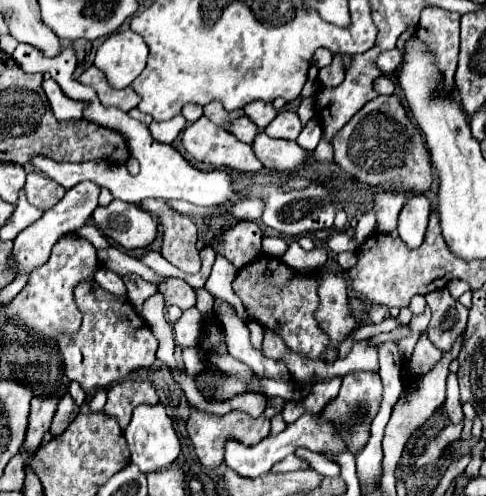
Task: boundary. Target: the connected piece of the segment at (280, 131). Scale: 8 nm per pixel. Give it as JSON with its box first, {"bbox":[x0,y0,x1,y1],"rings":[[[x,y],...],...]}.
{"bbox":[264,110,302,140],"rings":[[[280,110],[278,116],[264,128],[264,132],[272,138],[286,138],[286,140],[296,140],[302,130],[302,122],[296,112],[292,110]]]}

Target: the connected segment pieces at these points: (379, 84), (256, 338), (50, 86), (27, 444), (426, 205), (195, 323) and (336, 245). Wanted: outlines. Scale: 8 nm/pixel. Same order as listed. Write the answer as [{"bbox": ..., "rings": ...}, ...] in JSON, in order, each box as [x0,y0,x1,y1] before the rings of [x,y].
[{"bbox":[374,76,396,94],"rings":[[[380,76],[380,78],[376,78],[376,82],[374,82],[374,90],[376,90],[378,94],[394,94],[396,84],[394,84],[388,76]]]},{"bbox":[248,320,264,350],"rings":[[[250,320],[248,322],[248,328],[250,328],[250,340],[252,340],[252,346],[256,346],[260,350],[260,342],[264,338],[264,326],[258,324],[256,320]]]},{"bbox":[44,78,88,122],"rings":[[[54,78],[50,80],[44,80],[44,92],[48,96],[48,102],[52,106],[52,112],[54,116],[60,120],[60,122],[68,122],[68,120],[82,120],[84,118],[84,110],[88,106],[88,102],[76,102],[72,98],[68,98],[60,86],[54,82]]]},{"bbox":[22,396,58,458],"rings":[[[36,396],[32,400],[32,410],[30,410],[30,416],[28,416],[28,430],[26,430],[26,438],[24,438],[24,444],[22,444],[28,458],[40,446],[40,440],[42,440],[44,432],[48,432],[54,410],[56,410],[56,402],[58,402],[56,396],[52,396],[52,398]]]},{"bbox":[398,194,432,248],"rings":[[[424,194],[412,196],[404,204],[404,208],[398,216],[398,234],[406,242],[408,248],[418,248],[422,244],[430,210],[432,210],[430,200]]]},{"bbox":[174,306,202,346],"rings":[[[196,306],[188,308],[178,322],[174,322],[174,338],[180,346],[196,346],[202,330],[202,314]]]},{"bbox":[328,232,356,254],"rings":[[[336,232],[336,234],[328,240],[328,248],[330,248],[332,252],[340,254],[340,252],[346,252],[346,250],[354,250],[356,246],[354,246],[354,240],[352,240],[350,236],[346,236],[346,234],[342,234],[342,232]]]}]

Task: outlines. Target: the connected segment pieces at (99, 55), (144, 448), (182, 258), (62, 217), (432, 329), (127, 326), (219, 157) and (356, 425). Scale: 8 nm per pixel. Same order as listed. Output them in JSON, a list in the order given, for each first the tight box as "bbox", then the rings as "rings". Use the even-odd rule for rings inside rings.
[{"bbox":[94,30,146,88],"rings":[[[132,30],[110,34],[96,52],[94,66],[100,68],[114,88],[126,88],[144,70],[146,42]]]},{"bbox":[126,404,180,474],"rings":[[[162,404],[156,406],[138,406],[132,414],[132,422],[126,428],[126,440],[128,440],[128,448],[130,448],[130,458],[132,464],[136,464],[144,474],[152,472],[152,470],[160,470],[166,468],[168,464],[172,464],[176,460],[176,456],[180,454],[180,440],[174,432],[172,420],[170,416],[166,416],[166,410]]]},{"bbox":[140,198,200,274],"rings":[[[148,198],[140,202],[140,208],[160,220],[162,226],[160,254],[180,270],[196,274],[200,270],[200,256],[196,247],[198,227],[193,220],[172,210],[166,204],[166,200],[160,198]]]},{"bbox":[12,182,100,276],"rings":[[[80,182],[74,188],[70,188],[66,192],[66,196],[56,206],[52,206],[50,210],[46,210],[40,220],[36,220],[34,224],[30,224],[26,230],[20,232],[14,238],[14,248],[12,248],[12,260],[18,264],[16,276],[30,274],[38,266],[42,266],[50,258],[50,250],[52,250],[52,246],[56,244],[56,240],[62,234],[74,232],[74,230],[86,226],[88,218],[92,216],[92,210],[98,204],[98,194],[100,194],[100,186],[96,186],[92,182]]]},{"bbox":[426,290,468,352],"rings":[[[436,290],[426,296],[432,310],[432,320],[428,324],[428,338],[440,350],[448,352],[458,336],[464,334],[468,322],[468,308],[454,300],[448,290]]]},{"bbox":[58,280,158,392],"rings":[[[90,280],[76,286],[76,306],[82,312],[80,330],[70,338],[58,338],[64,356],[64,370],[70,380],[76,380],[86,392],[90,392],[94,388],[108,388],[132,370],[152,366],[158,340],[126,298],[116,298]]]},{"bbox":[182,118,264,172],"rings":[[[200,118],[186,126],[182,144],[198,162],[212,164],[214,168],[228,166],[242,172],[264,170],[264,164],[256,158],[256,152],[250,144],[240,142],[234,134],[218,128],[208,118]]]},{"bbox":[330,372,382,454],"rings":[[[352,372],[344,376],[340,394],[330,402],[330,412],[336,412],[336,430],[340,432],[346,450],[356,454],[362,446],[366,446],[370,438],[370,424],[376,418],[382,404],[382,378],[378,372]],[[352,420],[352,424],[348,424]]]}]

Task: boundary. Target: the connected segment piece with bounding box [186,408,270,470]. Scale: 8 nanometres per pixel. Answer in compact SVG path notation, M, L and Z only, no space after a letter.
M192 408L190 416L188 416L188 422L186 422L186 430L188 430L188 436L190 436L190 442L192 446L196 448L196 454L198 454L198 460L202 462L204 468L218 468L220 462L224 460L224 440L228 436L244 442L244 444L256 444L260 442L262 438L266 438L270 434L270 420L260 416L260 418L250 418L246 412L230 412L226 416L214 416L214 414L208 414L208 412L202 412L198 408Z

